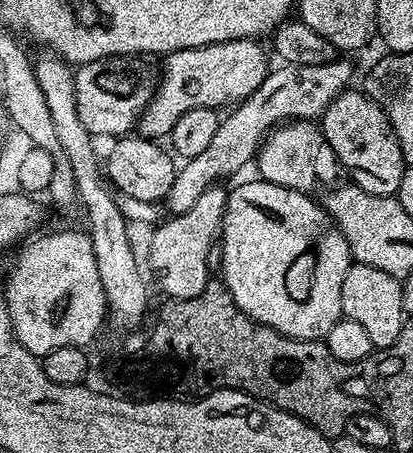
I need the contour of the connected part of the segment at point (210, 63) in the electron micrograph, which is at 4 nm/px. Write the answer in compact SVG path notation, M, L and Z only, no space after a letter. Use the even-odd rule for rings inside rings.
M238 39L194 47L167 54L163 58L164 70L160 73L160 86L155 86L152 98L140 114L139 136L149 139L167 138L174 123L194 107L219 110L220 105L235 106L247 99L266 79L270 68L268 57L259 40Z

